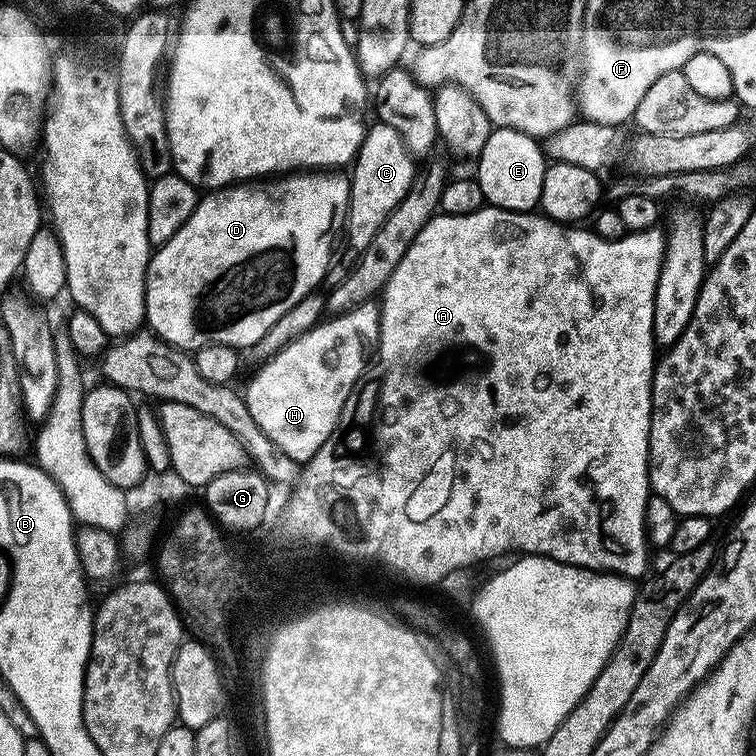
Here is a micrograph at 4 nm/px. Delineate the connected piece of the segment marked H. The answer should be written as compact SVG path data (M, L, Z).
M369 302L360 304L357 308L352 308L349 312L341 312L333 315L331 318L325 319L323 322L316 324L306 334L302 334L298 338L294 338L292 342L281 348L280 351L275 352L267 360L259 365L260 368L256 372L256 377L248 384L248 389L243 389L242 395L246 406L250 410L250 414L254 414L254 422L258 422L258 426L265 432L271 440L273 440L280 449L285 452L288 457L297 462L307 462L314 458L314 454L318 454L320 447L330 438L330 434L336 428L337 422L340 420L340 415L344 409L346 398L350 398L352 387L355 386L364 375L366 367L366 359L364 360L364 340L360 335L375 337L380 330L380 306L379 303Z

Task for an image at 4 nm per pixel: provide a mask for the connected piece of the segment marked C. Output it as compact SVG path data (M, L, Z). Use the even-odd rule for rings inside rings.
M373 123L364 133L364 141L350 168L350 198L348 199L348 215L346 217L346 236L348 244L356 254L368 249L374 234L386 222L389 214L406 198L418 171L417 161L409 152L406 142L394 130L394 126Z

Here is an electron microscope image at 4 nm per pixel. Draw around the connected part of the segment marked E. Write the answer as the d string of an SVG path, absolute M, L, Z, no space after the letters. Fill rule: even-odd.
M496 128L475 161L474 179L482 186L485 201L493 208L530 212L540 203L546 152L533 137L513 128Z

